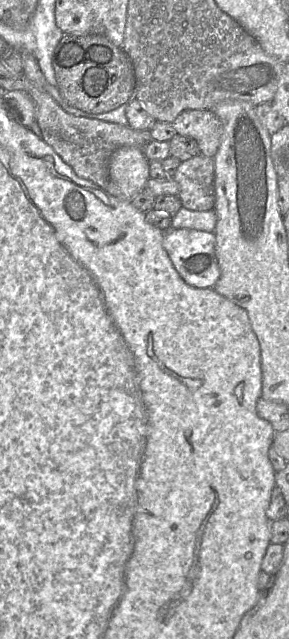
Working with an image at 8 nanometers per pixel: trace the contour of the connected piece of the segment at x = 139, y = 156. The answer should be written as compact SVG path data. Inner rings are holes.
M123 146L116 149L109 158L105 191L116 198L131 201L146 188L150 178L149 161L142 149Z

